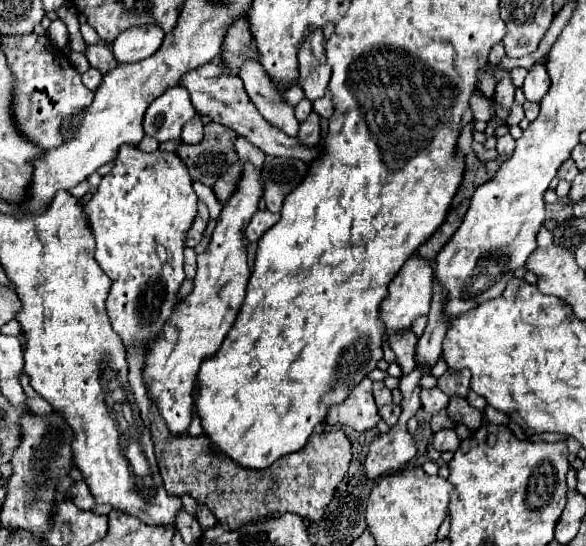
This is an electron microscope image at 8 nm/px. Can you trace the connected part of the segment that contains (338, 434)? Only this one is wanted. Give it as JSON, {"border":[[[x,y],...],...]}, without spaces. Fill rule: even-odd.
{"border":[[[154,401],[150,403],[150,423],[154,453],[158,459],[164,489],[170,495],[178,497],[188,493],[198,503],[208,505],[222,527],[228,529],[236,529],[248,521],[280,515],[284,511],[298,513],[310,521],[320,519],[334,495],[336,485],[344,479],[348,463],[352,459],[348,437],[342,429],[336,429],[334,435],[312,433],[308,443],[300,451],[280,457],[268,469],[254,471],[240,467],[228,455],[214,451],[208,435],[204,433],[198,437],[190,437],[188,433],[170,433]]]}

